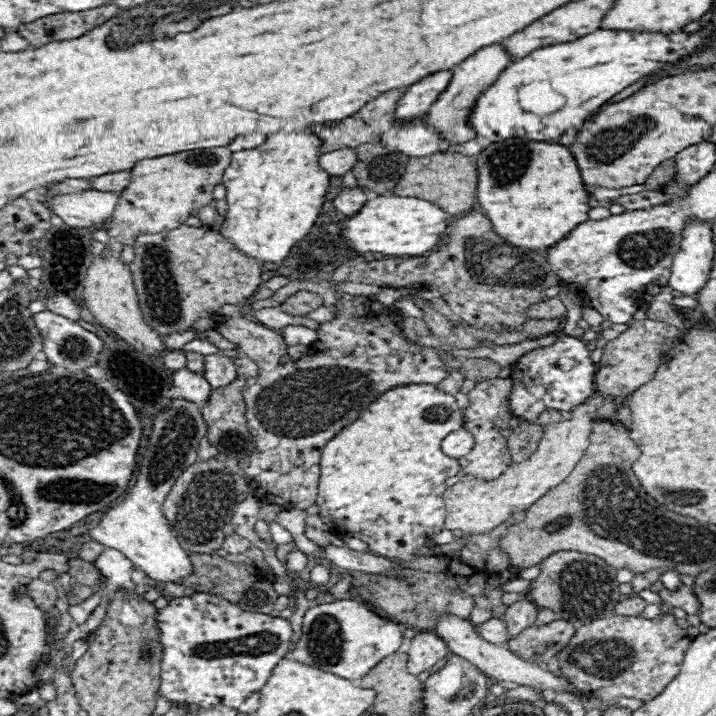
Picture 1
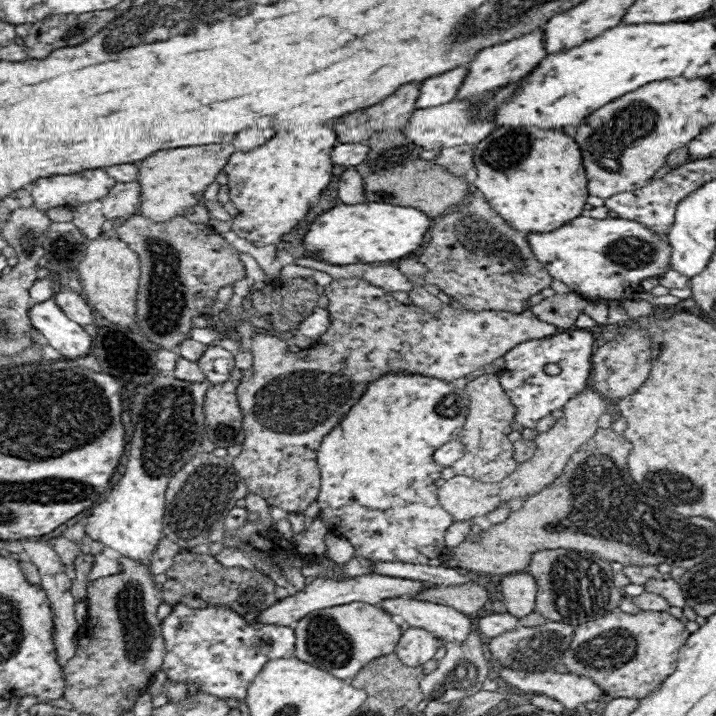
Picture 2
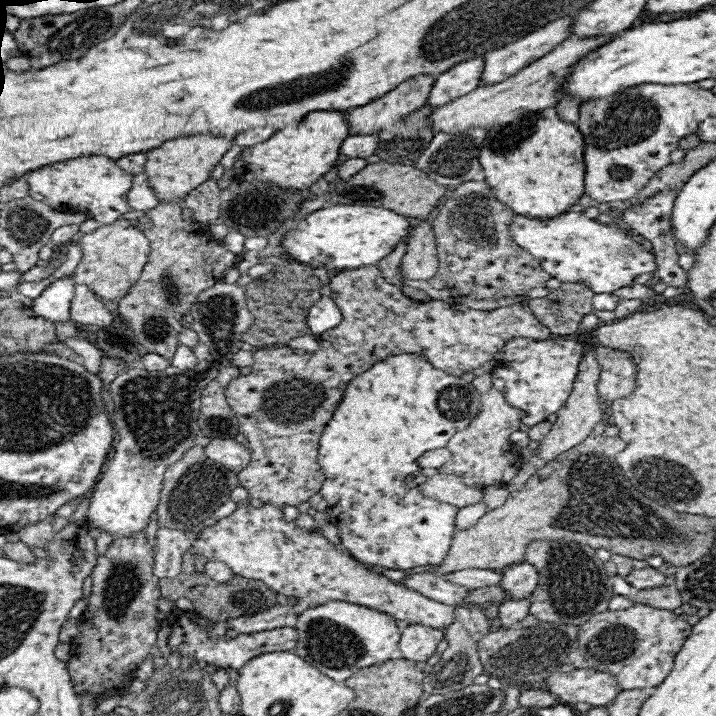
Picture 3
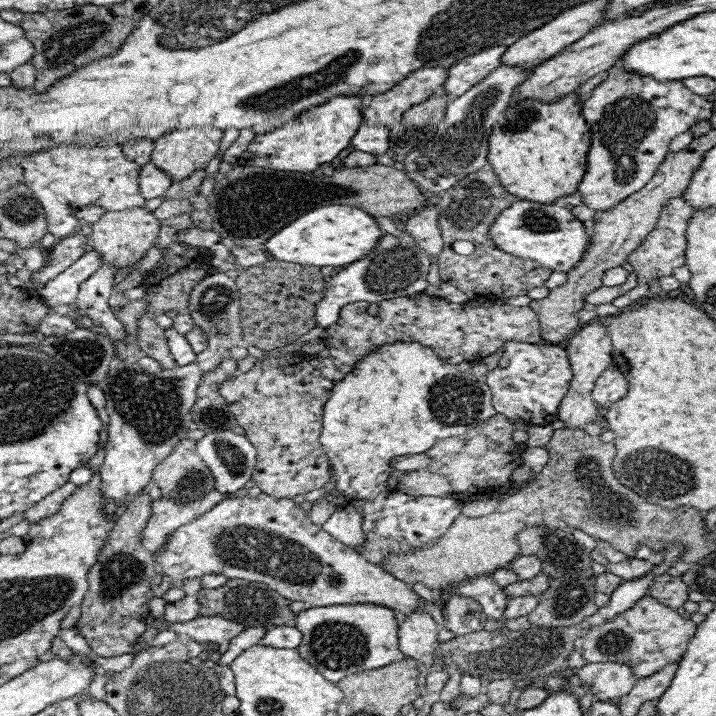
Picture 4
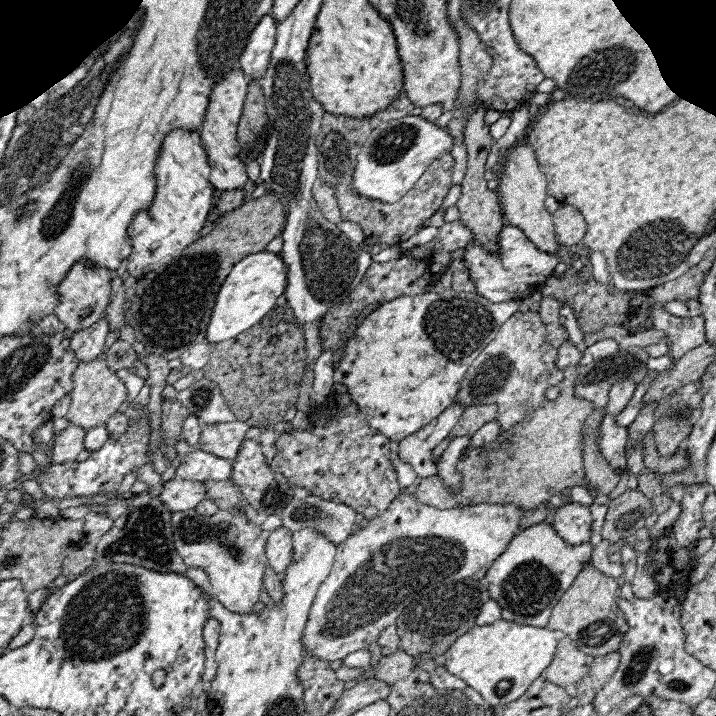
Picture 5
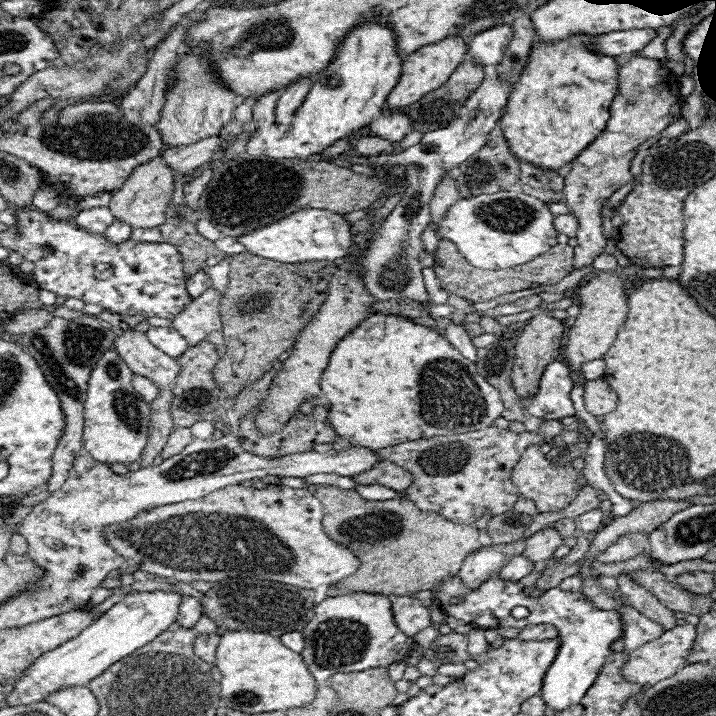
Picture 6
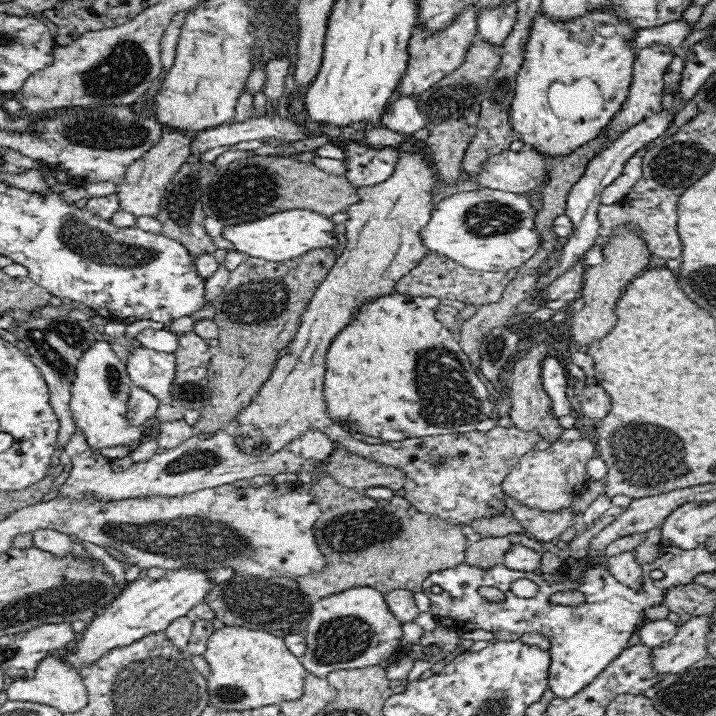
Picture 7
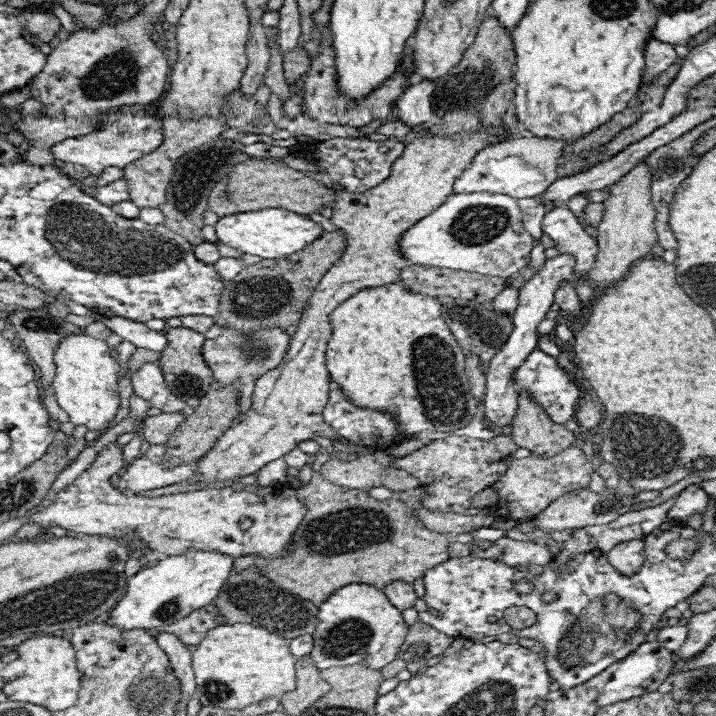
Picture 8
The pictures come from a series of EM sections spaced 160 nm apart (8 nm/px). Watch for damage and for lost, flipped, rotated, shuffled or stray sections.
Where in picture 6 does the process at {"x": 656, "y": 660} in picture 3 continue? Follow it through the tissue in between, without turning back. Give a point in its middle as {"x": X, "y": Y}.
{"x": 639, "y": 598}

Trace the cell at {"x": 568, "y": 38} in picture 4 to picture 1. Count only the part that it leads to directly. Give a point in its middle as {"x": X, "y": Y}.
{"x": 449, "y": 116}

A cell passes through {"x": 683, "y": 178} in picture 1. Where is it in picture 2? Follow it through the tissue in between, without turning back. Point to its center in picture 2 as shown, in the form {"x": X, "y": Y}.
{"x": 715, "y": 138}

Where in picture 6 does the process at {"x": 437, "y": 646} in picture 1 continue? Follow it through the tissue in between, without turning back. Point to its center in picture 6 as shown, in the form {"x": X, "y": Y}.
{"x": 410, "y": 616}

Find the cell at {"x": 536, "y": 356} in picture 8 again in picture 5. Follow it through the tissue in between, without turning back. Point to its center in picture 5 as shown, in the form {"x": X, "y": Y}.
{"x": 517, "y": 270}

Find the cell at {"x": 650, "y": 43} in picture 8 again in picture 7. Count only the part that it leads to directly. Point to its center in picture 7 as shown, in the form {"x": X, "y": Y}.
{"x": 645, "y": 96}

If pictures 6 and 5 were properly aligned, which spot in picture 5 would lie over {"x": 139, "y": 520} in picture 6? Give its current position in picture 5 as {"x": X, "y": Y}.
{"x": 297, "y": 623}

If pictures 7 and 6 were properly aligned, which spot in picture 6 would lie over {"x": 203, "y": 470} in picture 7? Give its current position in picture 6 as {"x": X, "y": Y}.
{"x": 203, "y": 470}

